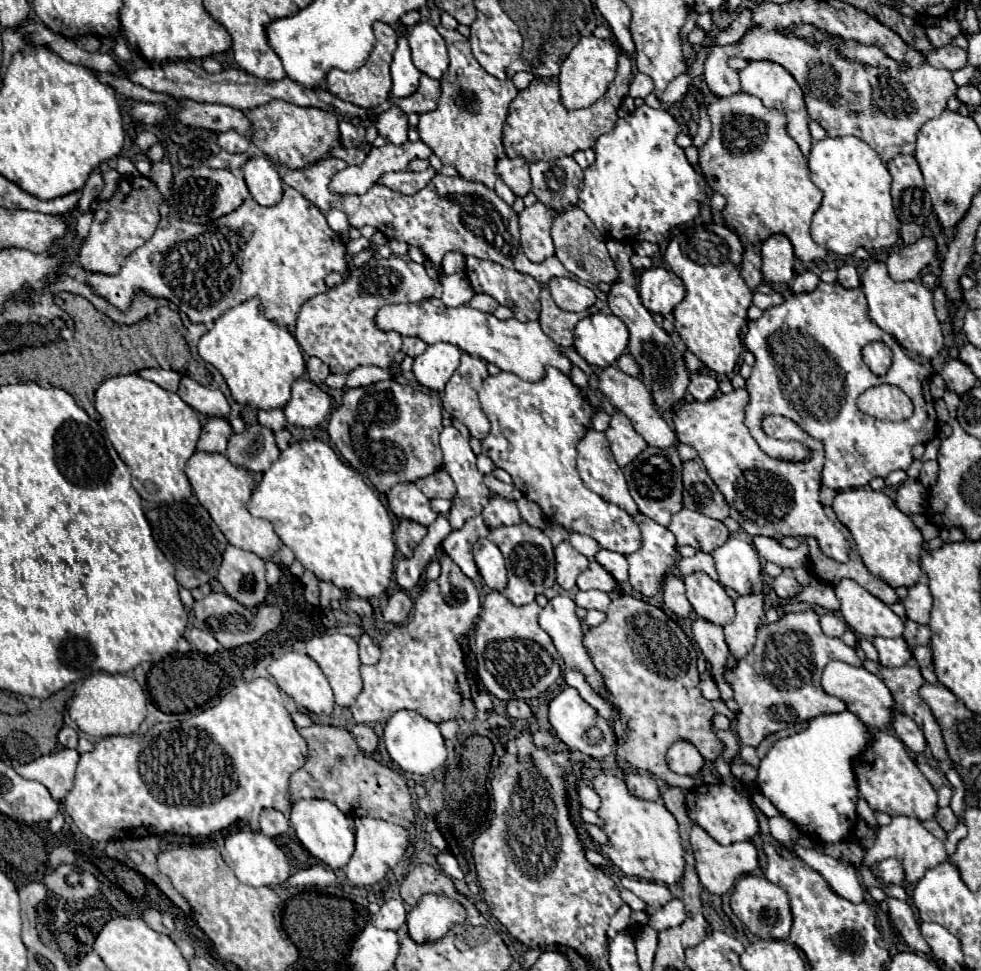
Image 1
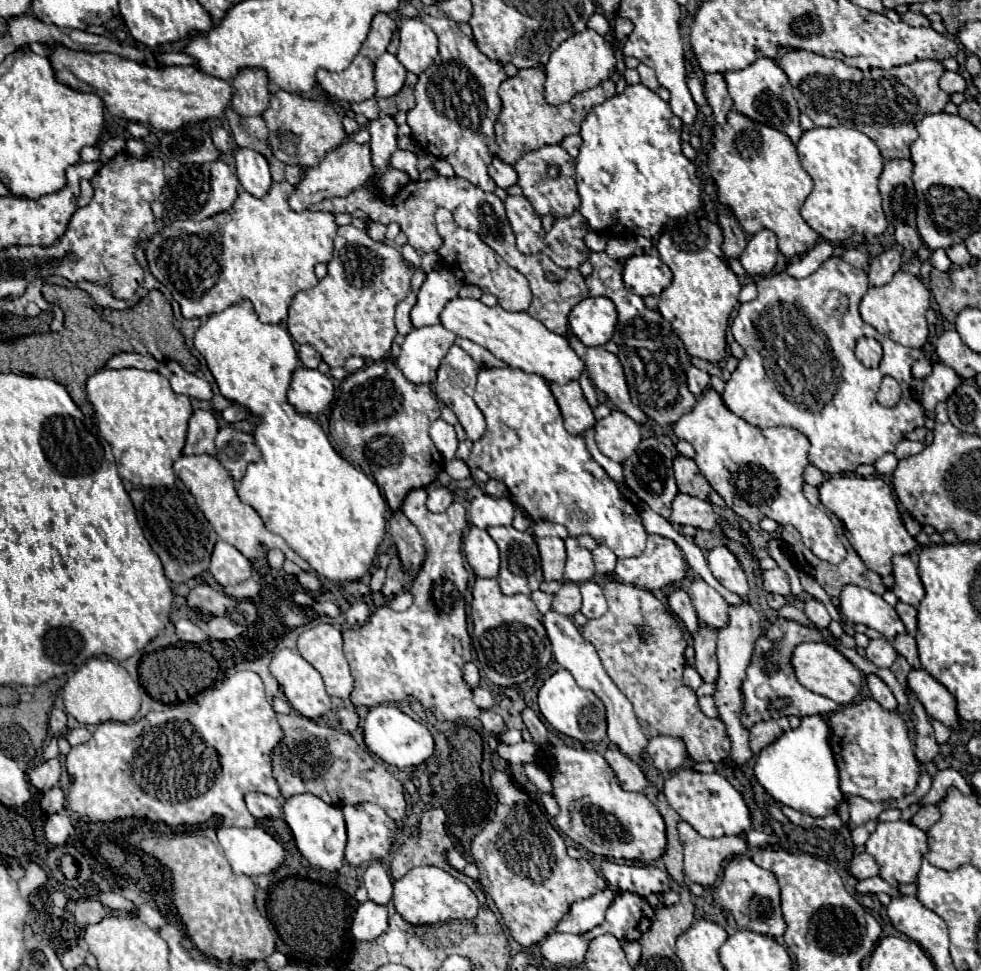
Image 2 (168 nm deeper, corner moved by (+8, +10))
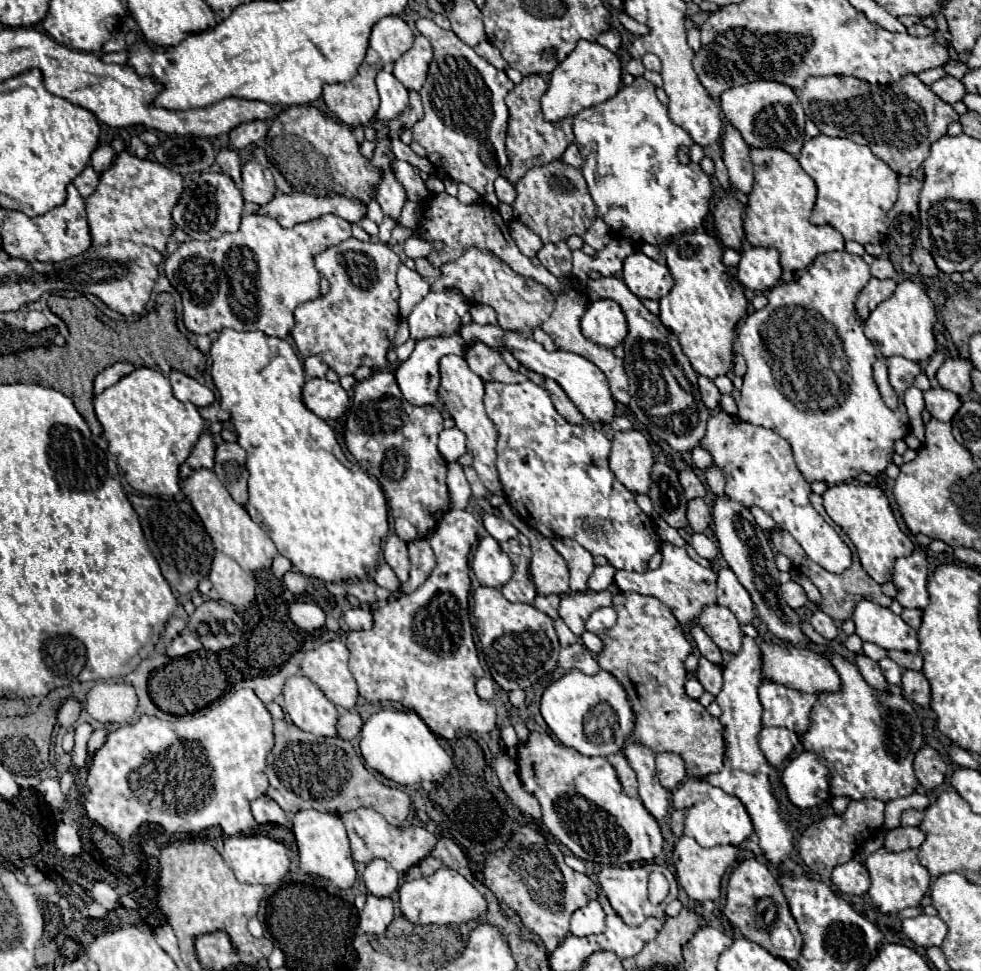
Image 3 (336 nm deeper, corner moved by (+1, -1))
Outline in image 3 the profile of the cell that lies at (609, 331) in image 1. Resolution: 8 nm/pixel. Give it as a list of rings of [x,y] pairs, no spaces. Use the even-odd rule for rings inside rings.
[[[597,300],[585,310],[581,332],[589,342],[613,350],[627,336],[625,314],[613,300]]]

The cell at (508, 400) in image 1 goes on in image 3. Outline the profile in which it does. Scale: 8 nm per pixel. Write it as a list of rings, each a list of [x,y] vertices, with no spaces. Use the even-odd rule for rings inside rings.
[[[525,380],[525,382],[519,382],[519,384],[501,384],[501,382],[487,382],[485,384],[485,412],[487,412],[487,416],[491,418],[491,422],[495,424],[495,428],[497,428],[497,432],[499,432],[499,438],[497,438],[497,472],[499,472],[499,480],[501,480],[501,484],[503,484],[503,490],[505,490],[505,498],[507,498],[507,502],[515,508],[515,512],[519,514],[519,518],[527,524],[527,526],[531,526],[531,528],[535,528],[535,530],[549,530],[551,534],[555,534],[555,536],[561,536],[561,538],[571,538],[571,540],[575,540],[575,542],[579,542],[585,550],[589,550],[593,556],[605,556],[607,560],[609,560],[609,564],[613,564],[615,568],[619,568],[619,570],[633,570],[633,572],[645,572],[647,568],[649,568],[649,560],[651,560],[651,556],[657,552],[657,548],[659,548],[659,536],[657,536],[657,532],[655,532],[655,526],[653,526],[653,520],[635,504],[635,498],[633,498],[633,492],[629,492],[615,476],[613,476],[613,472],[611,472],[611,468],[609,468],[609,464],[607,464],[607,458],[609,458],[609,450],[611,450],[611,442],[609,442],[609,438],[603,434],[603,432],[599,432],[599,430],[595,430],[593,428],[593,424],[589,424],[589,422],[585,422],[585,424],[569,424],[563,416],[559,416],[559,412],[555,410],[555,406],[553,406],[553,402],[551,402],[551,398],[549,398],[549,394],[547,394],[547,390],[543,390],[541,386],[537,386],[537,384],[533,384],[531,380]]]

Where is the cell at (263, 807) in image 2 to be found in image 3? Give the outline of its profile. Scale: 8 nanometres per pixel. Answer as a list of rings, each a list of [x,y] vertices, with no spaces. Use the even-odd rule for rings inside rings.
[[[261,796],[261,798],[253,800],[253,802],[251,802],[251,812],[253,812],[253,818],[255,818],[259,824],[271,822],[271,824],[281,824],[281,826],[285,826],[285,824],[289,822],[289,818],[287,818],[287,814],[281,810],[281,806],[279,806],[275,800],[271,800],[269,796]]]

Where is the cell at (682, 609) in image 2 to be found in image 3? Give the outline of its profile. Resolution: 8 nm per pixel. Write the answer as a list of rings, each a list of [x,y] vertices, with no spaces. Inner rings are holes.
[[[691,624],[691,636],[697,644],[697,650],[701,652],[701,656],[705,656],[707,660],[711,662],[719,662],[719,666],[723,664],[723,658],[721,658],[721,650],[715,646],[715,642],[707,636],[707,632],[699,626],[699,624]]]

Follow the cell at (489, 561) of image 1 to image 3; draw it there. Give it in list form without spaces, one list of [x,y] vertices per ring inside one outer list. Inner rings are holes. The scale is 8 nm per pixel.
[[[491,536],[479,540],[479,546],[473,554],[471,568],[479,584],[491,588],[505,586],[513,574],[513,564],[509,556],[499,548],[499,544]]]

